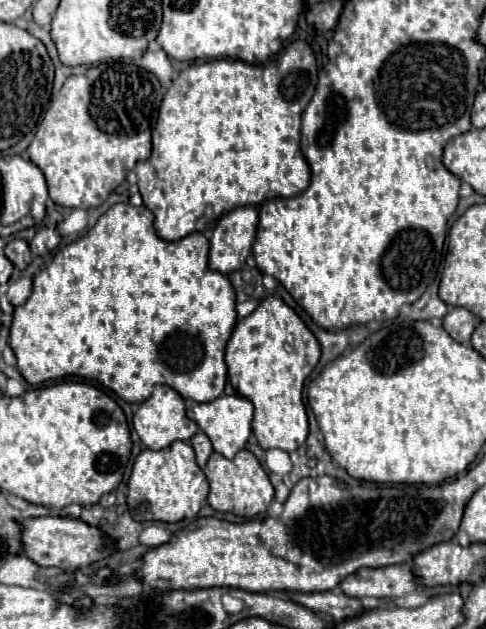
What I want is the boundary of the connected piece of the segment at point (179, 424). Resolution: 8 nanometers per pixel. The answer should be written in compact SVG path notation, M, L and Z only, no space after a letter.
M160 384L154 388L154 394L140 404L140 408L134 414L134 430L138 432L142 444L150 450L160 450L170 446L176 440L190 440L198 432L198 424L186 416L184 398L170 386Z

